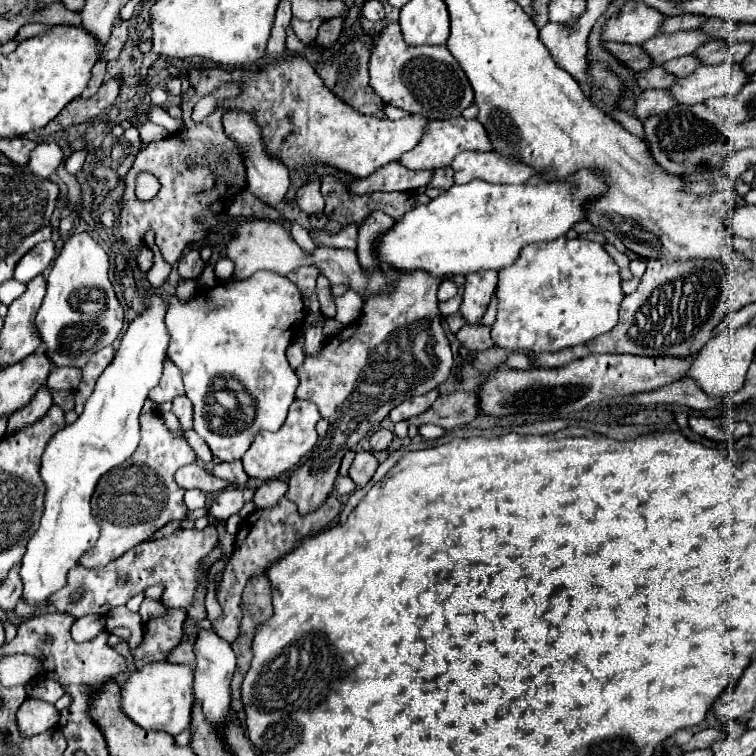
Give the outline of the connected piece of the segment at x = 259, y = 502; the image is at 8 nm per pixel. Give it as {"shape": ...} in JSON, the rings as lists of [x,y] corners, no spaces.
{"shape":[[[268,480],[268,482],[264,482],[264,484],[256,490],[252,502],[254,502],[256,510],[272,508],[272,506],[276,506],[276,504],[284,498],[286,490],[288,490],[288,484],[286,484],[286,482],[282,482],[282,480]]]}

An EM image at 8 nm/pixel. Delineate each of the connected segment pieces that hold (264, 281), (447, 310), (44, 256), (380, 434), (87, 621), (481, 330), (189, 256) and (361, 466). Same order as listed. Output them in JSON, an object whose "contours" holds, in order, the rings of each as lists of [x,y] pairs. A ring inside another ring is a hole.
{"contours":[[[[256,272],[254,276],[250,276],[248,280],[238,280],[234,284],[218,284],[214,288],[202,288],[198,290],[196,296],[188,298],[188,300],[180,300],[176,294],[170,298],[168,304],[168,312],[166,312],[166,326],[170,330],[170,348],[168,348],[168,358],[182,370],[184,376],[184,388],[186,388],[186,396],[190,398],[190,402],[194,404],[194,430],[206,440],[206,444],[210,446],[214,458],[218,458],[220,462],[232,462],[244,456],[244,452],[250,448],[252,440],[256,438],[256,434],[260,430],[270,430],[276,432],[288,414],[290,404],[294,402],[294,392],[298,388],[298,376],[292,370],[292,366],[286,360],[286,348],[288,344],[294,340],[296,332],[302,328],[306,318],[306,310],[304,310],[304,302],[300,296],[300,290],[296,288],[296,284],[292,284],[292,280],[288,280],[286,276],[276,276],[276,272]]],[[[456,294],[456,296],[454,296],[454,298],[450,298],[448,302],[440,304],[440,312],[442,312],[442,316],[456,314],[456,312],[458,312],[458,308],[460,308],[460,302],[462,302],[462,296],[460,296],[460,294]]],[[[52,240],[40,242],[32,248],[30,254],[22,256],[20,262],[14,268],[14,280],[18,282],[28,282],[26,276],[38,276],[44,274],[48,270],[48,266],[54,262],[56,258],[56,246]],[[24,272],[32,272],[32,274],[24,274]]],[[[376,430],[372,436],[370,436],[370,446],[372,450],[386,450],[392,442],[392,432],[390,430]]],[[[84,616],[84,618],[78,618],[74,624],[72,624],[72,638],[74,642],[88,642],[88,640],[94,640],[100,630],[104,630],[104,622],[106,618],[102,616]]],[[[462,326],[462,330],[456,334],[458,342],[468,350],[488,350],[492,346],[490,342],[490,326]]],[[[190,248],[178,262],[178,272],[182,278],[200,278],[204,272],[204,260],[200,258],[198,248]]],[[[356,452],[348,476],[354,480],[356,488],[364,488],[372,478],[372,474],[376,472],[376,468],[378,468],[378,460],[372,456],[372,452]]]]}

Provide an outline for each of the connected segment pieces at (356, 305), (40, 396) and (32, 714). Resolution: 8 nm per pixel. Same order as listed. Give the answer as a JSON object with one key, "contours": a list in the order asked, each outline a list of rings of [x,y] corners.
{"contours":[[[[348,290],[344,296],[336,298],[336,308],[338,308],[338,312],[336,312],[336,320],[338,320],[340,324],[344,324],[344,326],[352,324],[352,322],[360,316],[360,312],[362,312],[362,304],[364,304],[364,302],[362,302],[360,294]]],[[[44,386],[34,394],[34,398],[24,408],[20,408],[20,412],[14,412],[10,416],[8,432],[14,432],[14,430],[18,430],[26,424],[32,424],[32,422],[40,420],[48,412],[50,406],[52,406],[52,392]]],[[[28,698],[20,706],[16,718],[18,718],[18,728],[22,734],[36,736],[58,724],[58,710],[50,702],[44,702],[38,698]]]]}

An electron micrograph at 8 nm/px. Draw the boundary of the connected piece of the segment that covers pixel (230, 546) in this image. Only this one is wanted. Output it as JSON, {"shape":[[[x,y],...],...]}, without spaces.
{"shape":[[[217,519],[216,530],[218,531],[218,541],[222,549],[222,557],[219,559],[221,561],[234,550],[235,536],[226,532],[224,521],[222,520]]]}

